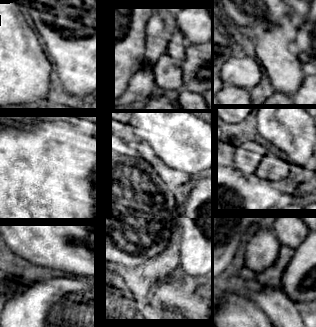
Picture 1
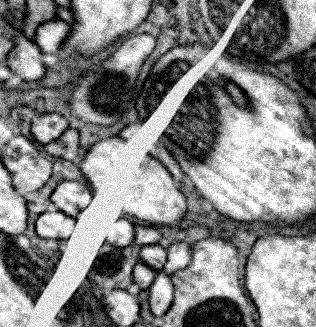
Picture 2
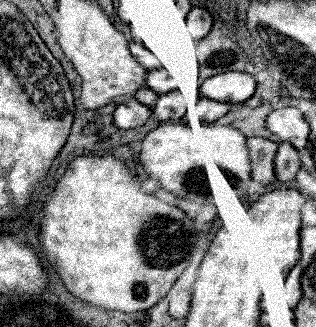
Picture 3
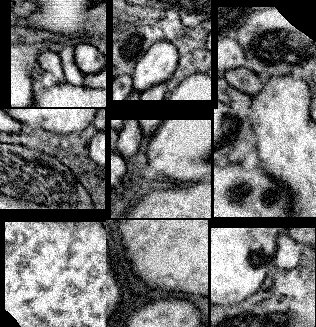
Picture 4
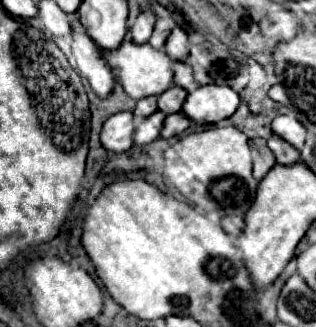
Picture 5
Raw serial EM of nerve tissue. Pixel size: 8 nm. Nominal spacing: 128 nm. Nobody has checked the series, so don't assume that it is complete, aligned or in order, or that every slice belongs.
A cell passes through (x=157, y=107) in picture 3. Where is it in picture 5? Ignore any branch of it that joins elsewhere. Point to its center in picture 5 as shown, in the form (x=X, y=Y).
(x=148, y=131)

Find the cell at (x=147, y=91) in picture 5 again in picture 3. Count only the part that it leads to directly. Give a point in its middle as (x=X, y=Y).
(x=97, y=50)

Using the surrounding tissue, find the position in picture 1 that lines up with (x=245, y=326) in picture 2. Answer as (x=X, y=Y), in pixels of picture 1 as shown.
(x=48, y=22)

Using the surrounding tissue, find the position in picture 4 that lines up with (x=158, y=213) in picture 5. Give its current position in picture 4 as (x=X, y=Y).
(x=199, y=208)

